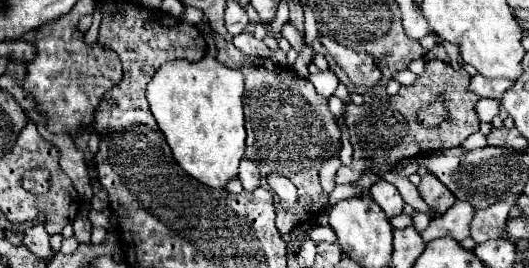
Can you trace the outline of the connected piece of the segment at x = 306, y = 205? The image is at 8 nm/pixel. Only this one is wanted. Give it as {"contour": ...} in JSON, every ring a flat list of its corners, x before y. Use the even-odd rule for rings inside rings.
{"contour":[[213,32,213,40,219,48,217,60,225,66,237,66,245,72,245,156,257,164,263,178,275,172,287,176,299,190,299,198,289,211,281,207,279,198,274,202,277,230,281,234,291,232,303,218,313,216,327,204,327,194,319,184,319,168,333,156,337,142,341,140,341,130,335,124,335,116,327,108,327,98,317,94,309,80,299,78,289,68,279,70,279,66,269,60,245,56,233,44,225,42,217,32]]}

